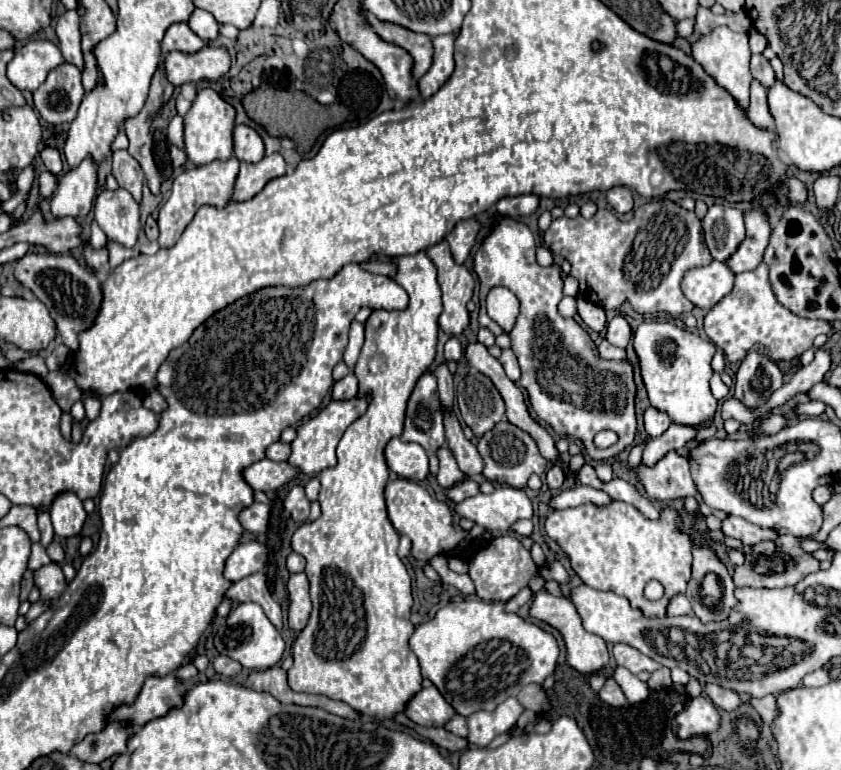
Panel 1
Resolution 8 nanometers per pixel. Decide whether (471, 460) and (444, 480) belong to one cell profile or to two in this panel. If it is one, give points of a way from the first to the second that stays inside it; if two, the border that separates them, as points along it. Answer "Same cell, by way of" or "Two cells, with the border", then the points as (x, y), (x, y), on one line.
Two cells, with the border (447, 445), (448, 448), (453, 452), (454, 458), (457, 460), (460, 470), (464, 472), (464, 474), (466, 475), (466, 478)

